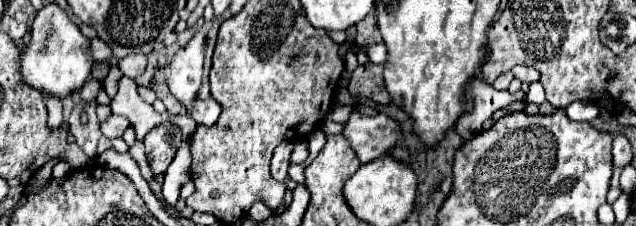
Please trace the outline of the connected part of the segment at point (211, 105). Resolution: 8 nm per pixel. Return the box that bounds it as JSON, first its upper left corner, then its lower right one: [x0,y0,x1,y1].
[190,98,222,126]

